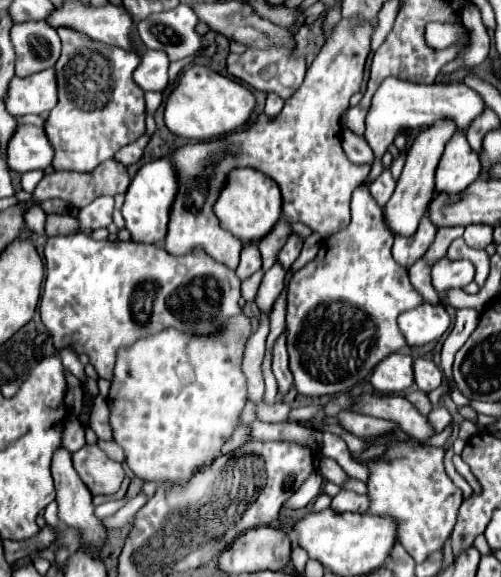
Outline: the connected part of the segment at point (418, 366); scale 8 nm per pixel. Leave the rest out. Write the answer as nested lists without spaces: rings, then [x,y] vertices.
[[[426,357],[414,359],[414,377],[418,389],[424,393],[430,393],[442,385],[442,371],[434,365],[434,361]]]

